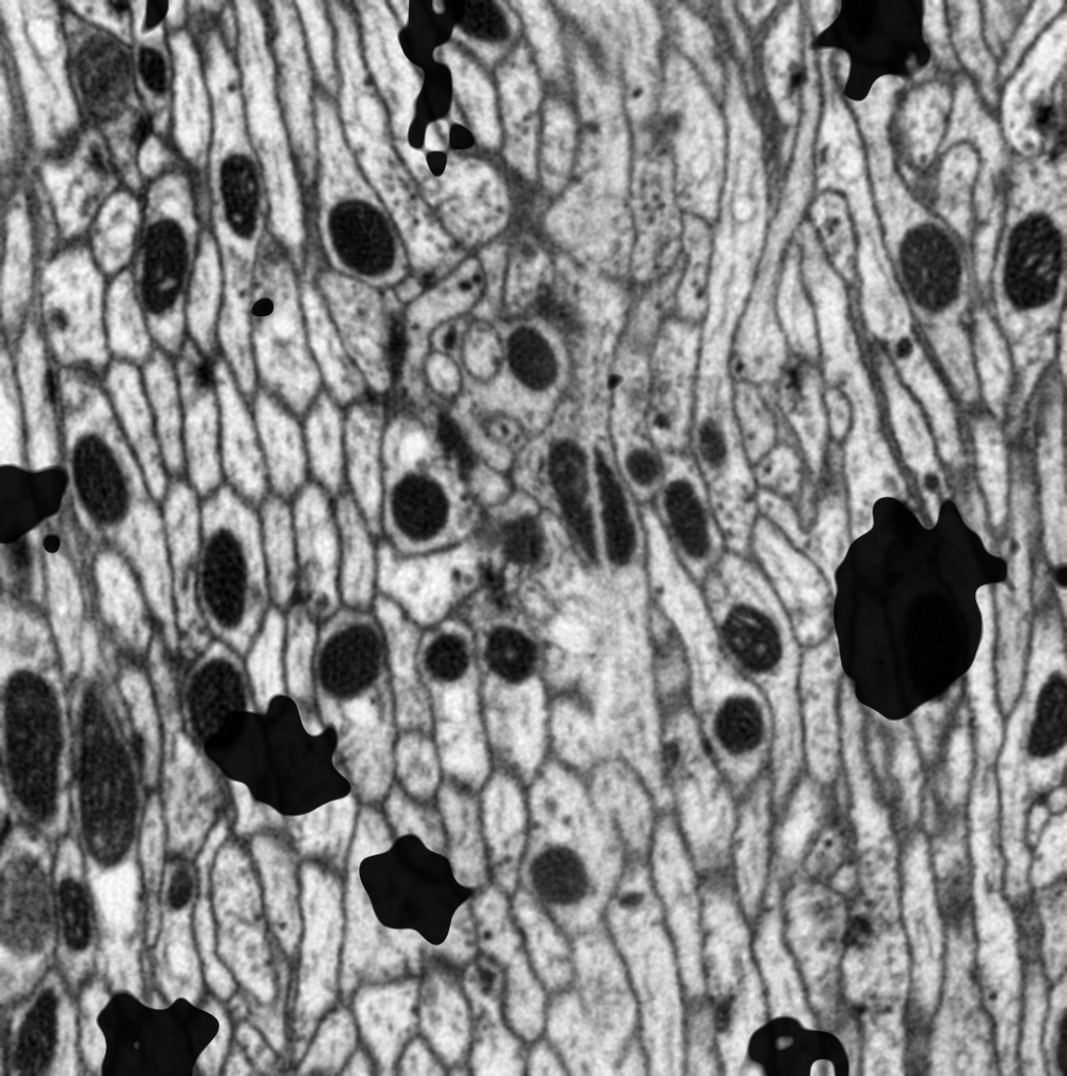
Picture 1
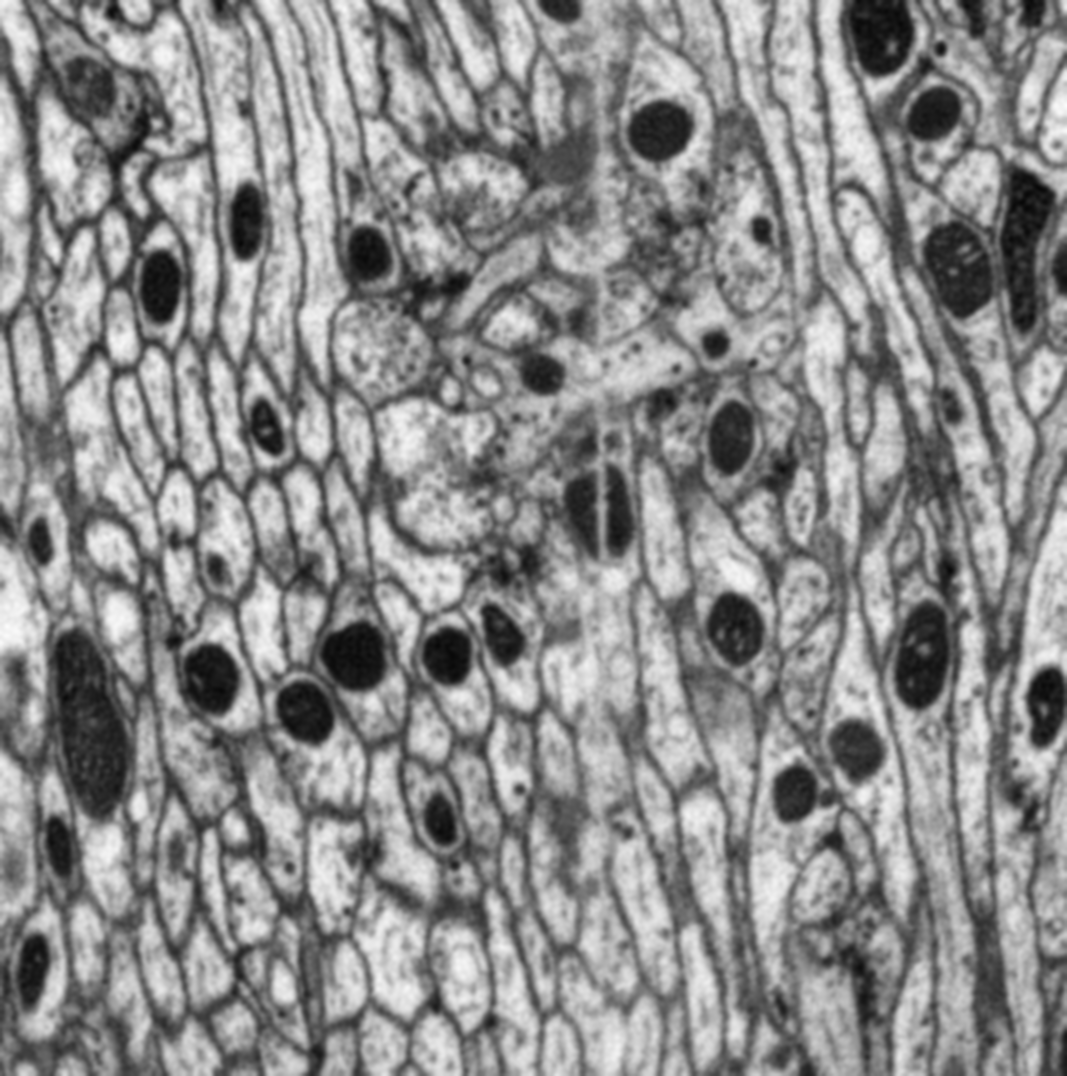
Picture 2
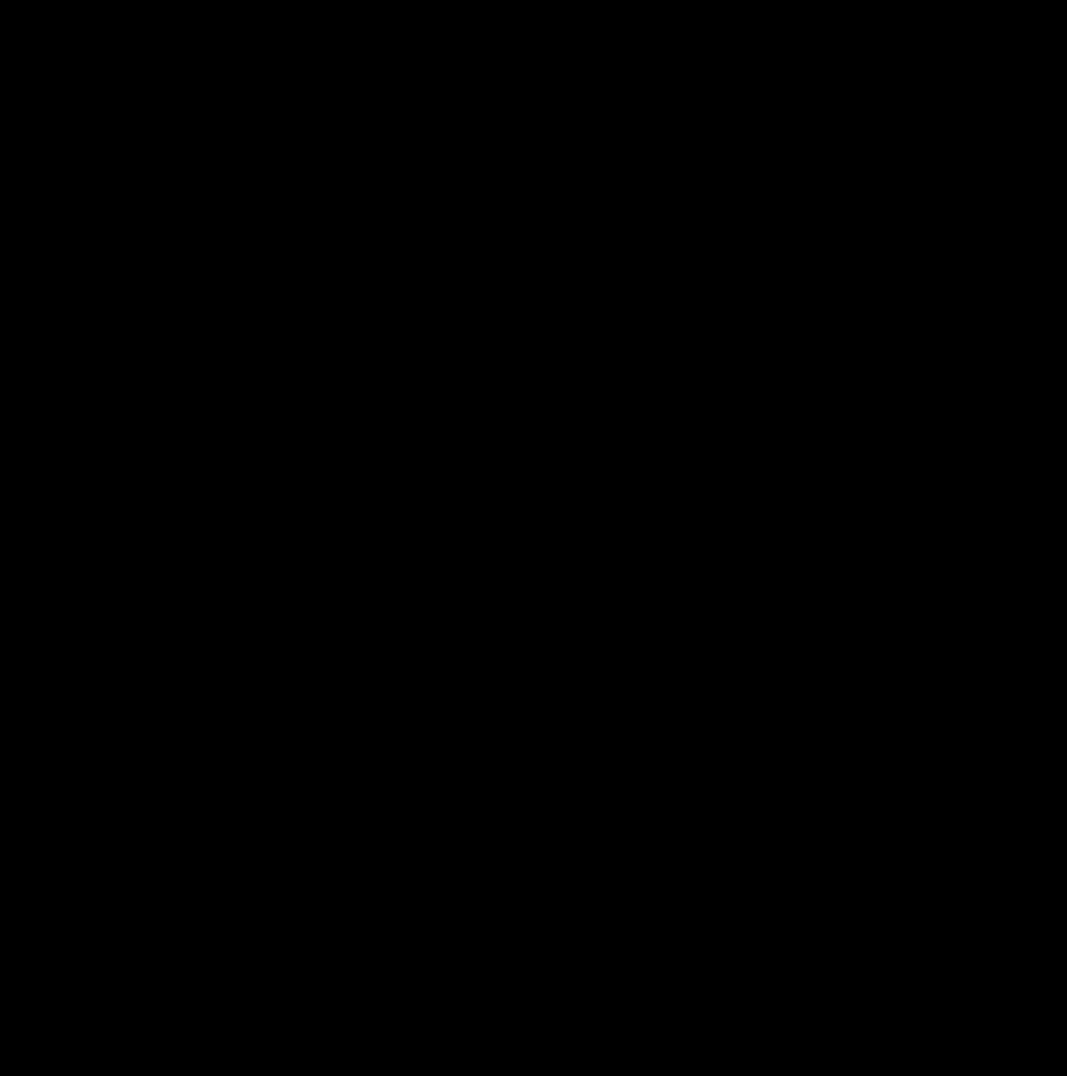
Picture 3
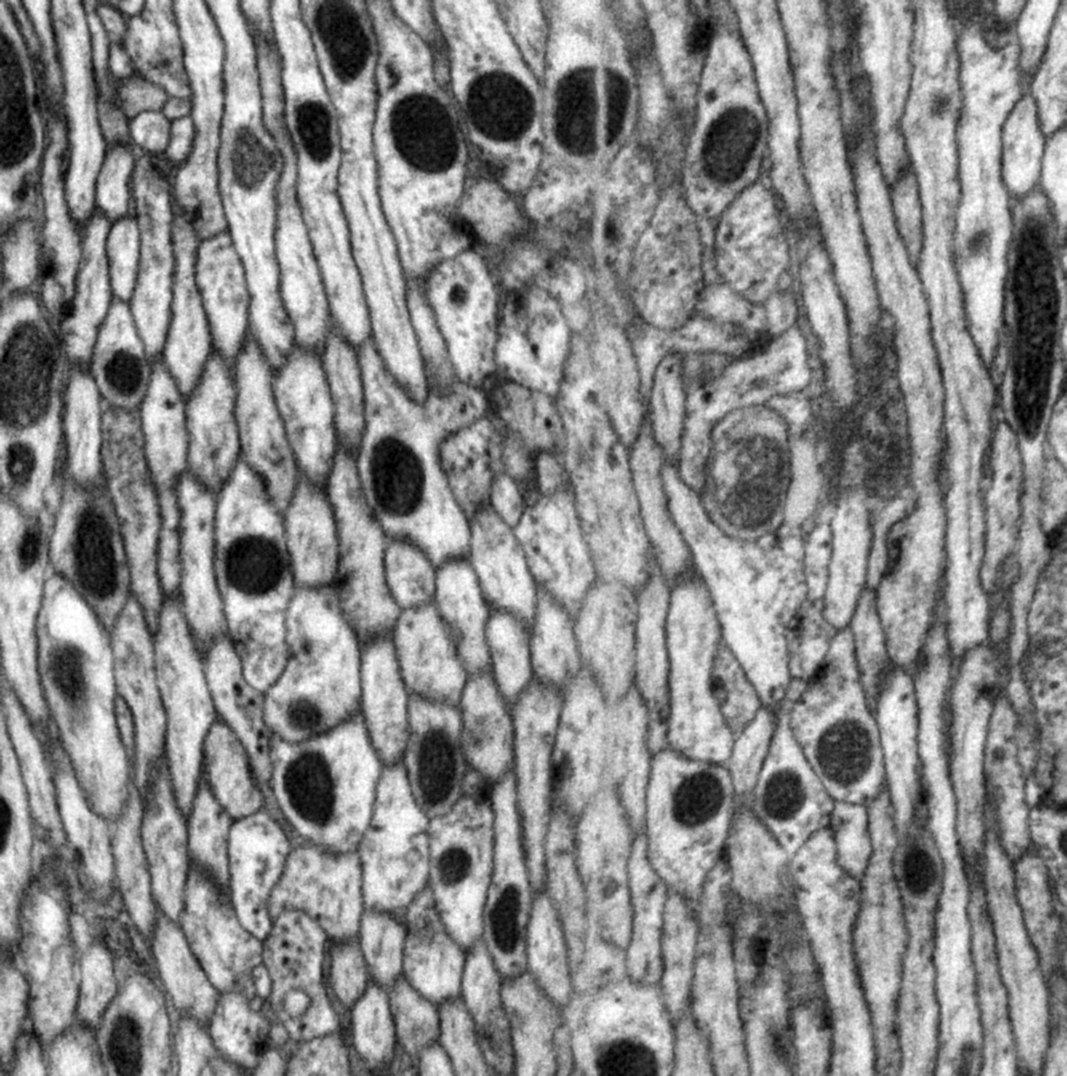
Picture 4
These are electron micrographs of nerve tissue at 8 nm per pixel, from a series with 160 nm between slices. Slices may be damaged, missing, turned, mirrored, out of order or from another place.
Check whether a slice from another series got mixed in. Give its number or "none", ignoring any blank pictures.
none

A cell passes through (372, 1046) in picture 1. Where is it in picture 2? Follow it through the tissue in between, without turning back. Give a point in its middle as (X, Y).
(391, 936)

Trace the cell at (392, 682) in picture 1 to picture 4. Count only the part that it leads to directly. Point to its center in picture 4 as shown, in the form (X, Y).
(411, 578)

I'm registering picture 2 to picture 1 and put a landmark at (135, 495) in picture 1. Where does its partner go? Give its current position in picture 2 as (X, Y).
(134, 510)

